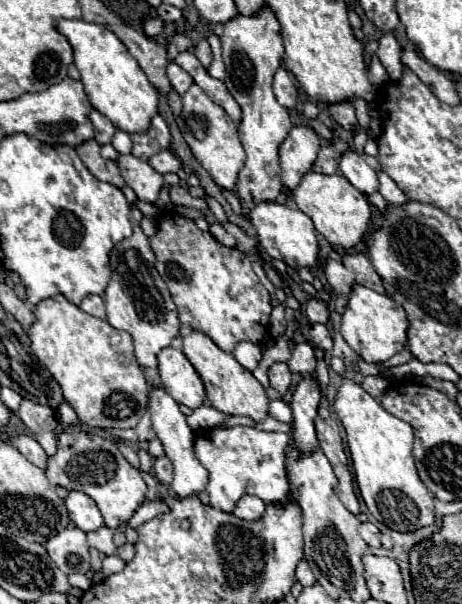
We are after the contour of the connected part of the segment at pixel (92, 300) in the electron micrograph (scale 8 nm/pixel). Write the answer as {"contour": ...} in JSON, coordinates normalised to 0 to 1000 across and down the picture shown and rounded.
{"contour":[[[190,488],[177,505],[173,505],[177,515],[212,525],[212,528],[229,528],[229,515],[225,515],[225,495],[216,488]]]}

